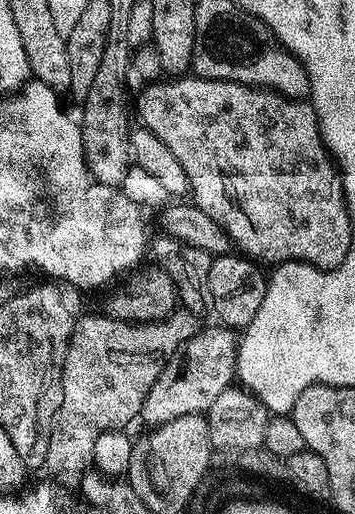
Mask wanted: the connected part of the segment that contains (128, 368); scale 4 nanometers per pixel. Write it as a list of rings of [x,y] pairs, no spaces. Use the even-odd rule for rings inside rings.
[[[175,311],[170,316],[149,321],[147,324],[131,324],[119,321],[108,315],[101,317],[83,317],[71,326],[71,338],[63,356],[63,371],[58,380],[63,389],[63,397],[59,400],[59,409],[55,412],[55,422],[49,435],[49,451],[47,452],[46,472],[51,472],[50,480],[56,486],[78,486],[91,461],[93,443],[98,437],[105,435],[110,429],[128,428],[131,420],[138,418],[143,411],[145,395],[160,384],[163,370],[168,368],[171,356],[182,350],[187,342],[200,332],[200,318],[186,311]]]

